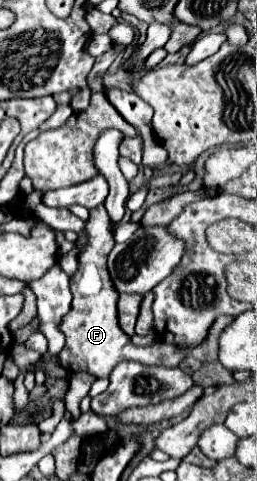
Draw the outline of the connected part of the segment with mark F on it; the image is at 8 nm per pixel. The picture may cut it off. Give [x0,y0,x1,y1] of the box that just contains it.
[57,206,235,378]

